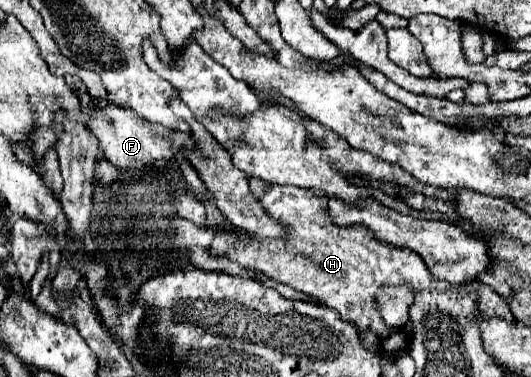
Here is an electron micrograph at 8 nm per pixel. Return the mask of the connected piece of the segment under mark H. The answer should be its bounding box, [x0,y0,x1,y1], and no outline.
[214,184,448,352]

